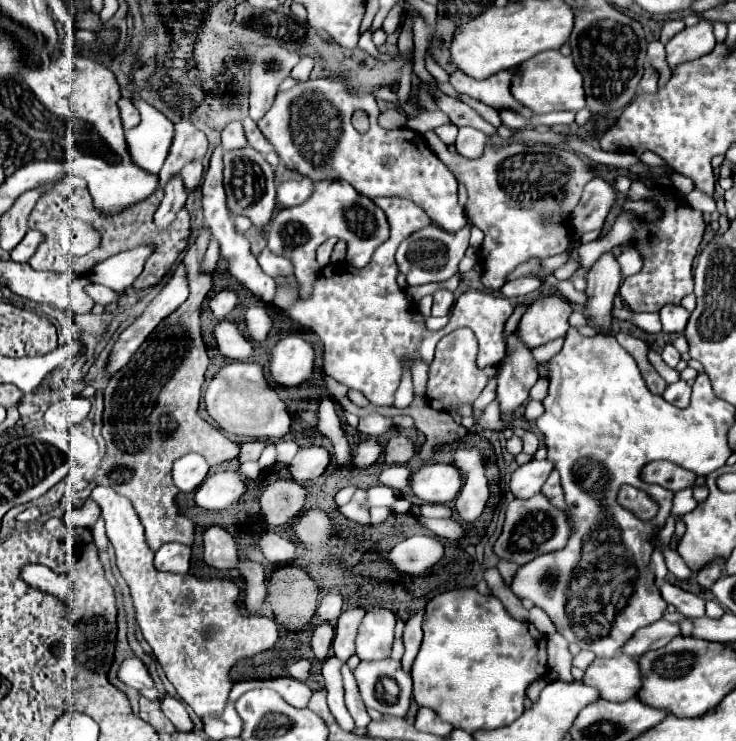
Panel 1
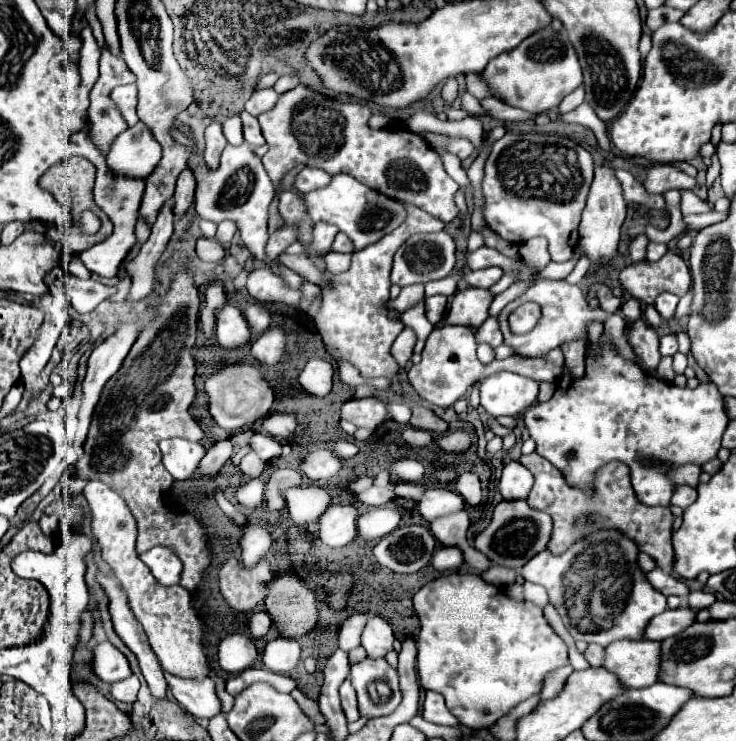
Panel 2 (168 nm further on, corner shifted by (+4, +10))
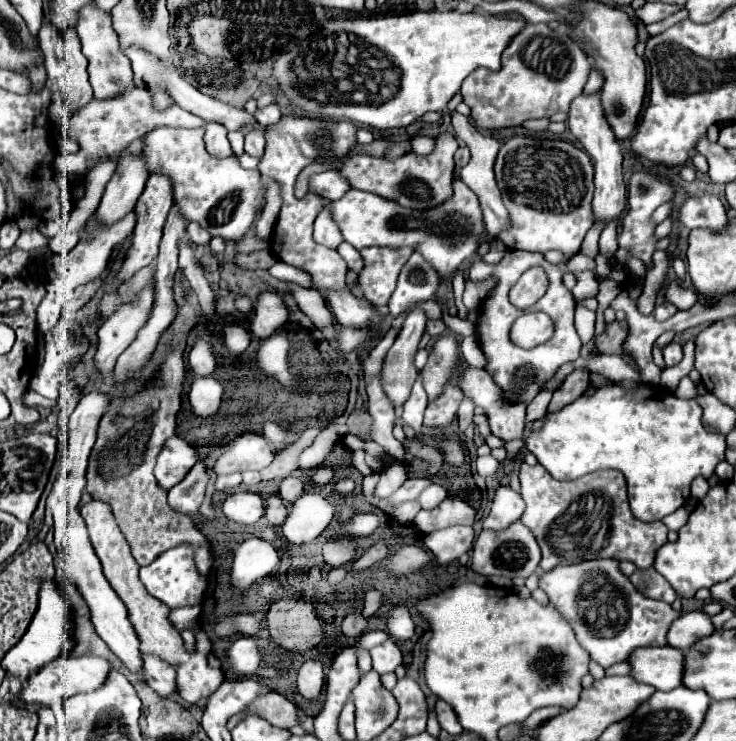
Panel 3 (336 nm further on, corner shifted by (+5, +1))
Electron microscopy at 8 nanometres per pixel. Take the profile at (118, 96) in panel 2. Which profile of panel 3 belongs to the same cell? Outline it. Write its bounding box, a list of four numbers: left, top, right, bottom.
[56,88,206,174]

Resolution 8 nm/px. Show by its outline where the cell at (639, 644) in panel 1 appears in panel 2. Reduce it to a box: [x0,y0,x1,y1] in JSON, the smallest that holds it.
[643,607,695,641]

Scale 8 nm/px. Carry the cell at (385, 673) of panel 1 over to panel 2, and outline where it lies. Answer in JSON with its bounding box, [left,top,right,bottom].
[351,657,401,717]

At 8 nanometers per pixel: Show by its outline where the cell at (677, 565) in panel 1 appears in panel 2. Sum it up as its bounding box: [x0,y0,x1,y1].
[519,453,675,569]

